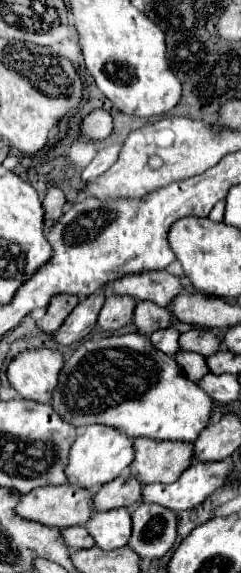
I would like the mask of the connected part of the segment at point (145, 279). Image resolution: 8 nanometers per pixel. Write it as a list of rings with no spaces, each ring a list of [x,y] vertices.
[[[166,270],[150,274],[126,274],[106,284],[102,290],[112,288],[112,294],[130,296],[134,300],[150,300],[158,306],[168,306],[170,300],[180,292],[180,278],[168,274]]]

